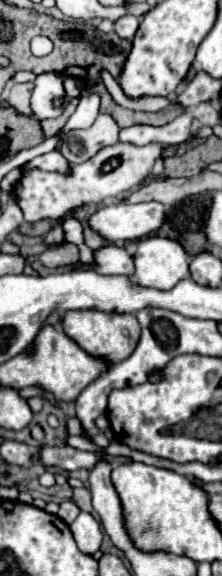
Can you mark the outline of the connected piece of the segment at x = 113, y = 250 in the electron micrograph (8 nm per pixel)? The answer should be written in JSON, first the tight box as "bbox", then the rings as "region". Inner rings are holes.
{"bbox":[74,244,134,280],"region":[[[108,244],[108,246],[94,250],[92,254],[94,254],[92,264],[80,262],[74,268],[90,268],[94,272],[102,272],[104,276],[122,274],[122,276],[130,276],[130,280],[134,280],[134,256],[124,246]]]}

